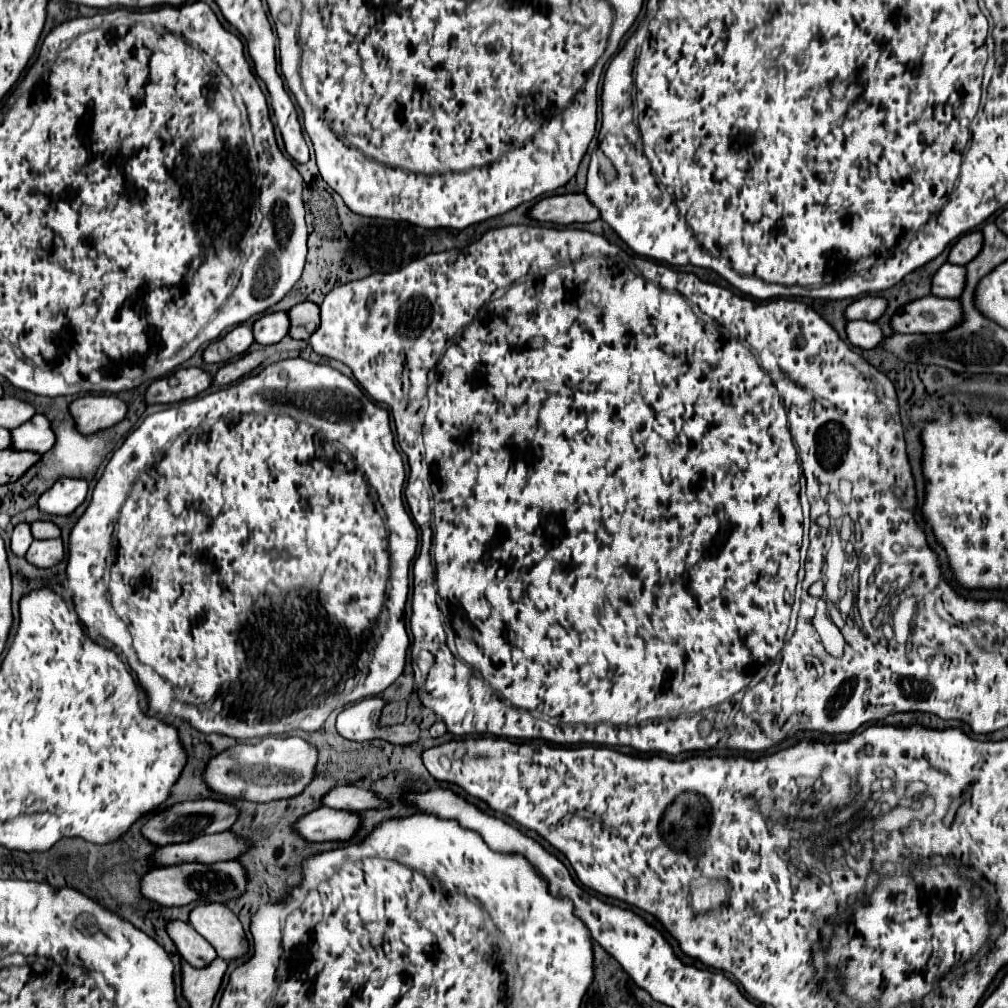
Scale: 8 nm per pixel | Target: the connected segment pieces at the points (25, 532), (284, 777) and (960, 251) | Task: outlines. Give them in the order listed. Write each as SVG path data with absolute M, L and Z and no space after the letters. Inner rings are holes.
M19 523L15 525L13 529L13 535L11 535L11 551L17 555L17 557L23 557L25 551L29 549L33 537L31 537L31 531L29 531L29 523Z
M265 737L255 745L233 745L221 755L209 759L203 771L203 781L211 791L225 795L227 799L247 799L265 803L299 795L305 785L309 785L309 779L313 779L315 765L317 751L301 737Z
M981 231L965 233L951 247L947 261L955 263L955 265L965 265L965 263L969 263L981 251L981 247L983 247L983 235L981 235Z

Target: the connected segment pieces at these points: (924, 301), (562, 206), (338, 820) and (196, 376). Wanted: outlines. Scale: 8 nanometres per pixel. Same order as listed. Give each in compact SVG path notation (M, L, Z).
M927 295L915 299L895 311L891 329L897 333L941 333L949 331L953 323L961 321L961 307L957 299L941 299Z
M583 193L571 195L551 195L537 201L529 211L527 217L539 223L555 223L555 225L569 225L569 223L589 223L599 219L599 211L589 203Z
M315 809L297 823L293 823L293 831L301 835L305 841L347 841L359 829L359 815L349 811L335 809Z
M199 367L177 369L169 377L153 381L147 389L145 401L149 403L177 403L203 393L211 385L211 377Z

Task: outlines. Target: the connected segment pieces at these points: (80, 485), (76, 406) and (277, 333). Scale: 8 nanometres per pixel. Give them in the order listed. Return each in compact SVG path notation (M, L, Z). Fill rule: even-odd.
M59 479L49 491L45 491L37 507L47 515L69 515L73 513L87 497L87 481L85 479Z
M85 395L71 401L69 413L77 429L83 435L91 435L117 425L125 417L127 405L115 395Z
M267 313L253 323L253 337L259 345L279 343L289 329L287 313Z

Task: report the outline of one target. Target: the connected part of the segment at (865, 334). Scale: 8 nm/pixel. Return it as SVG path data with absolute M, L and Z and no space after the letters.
M847 321L845 331L851 345L861 349L873 349L883 339L881 329L877 327L877 323L871 323L871 321Z

